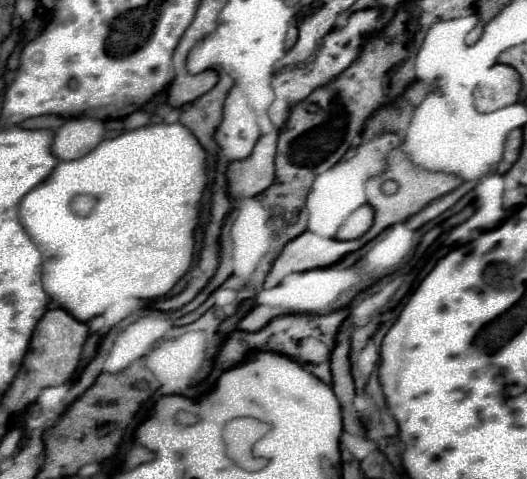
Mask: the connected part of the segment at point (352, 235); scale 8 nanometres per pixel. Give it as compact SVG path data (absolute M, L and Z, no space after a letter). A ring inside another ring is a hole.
M362 205L360 209L356 209L356 211L342 223L342 227L340 227L338 233L336 233L336 239L340 239L340 241L358 239L358 237L362 237L362 235L372 227L372 221L374 221L372 207L370 207L370 205Z

